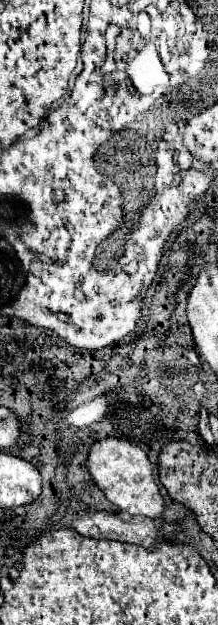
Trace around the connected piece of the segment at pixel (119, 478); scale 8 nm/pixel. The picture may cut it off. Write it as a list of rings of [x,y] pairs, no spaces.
[[[104,438],[96,440],[88,450],[86,468],[94,480],[94,484],[104,492],[104,496],[116,504],[122,512],[130,516],[148,516],[158,518],[164,512],[164,498],[160,496],[160,488],[152,478],[152,464],[146,452],[122,438]]]

